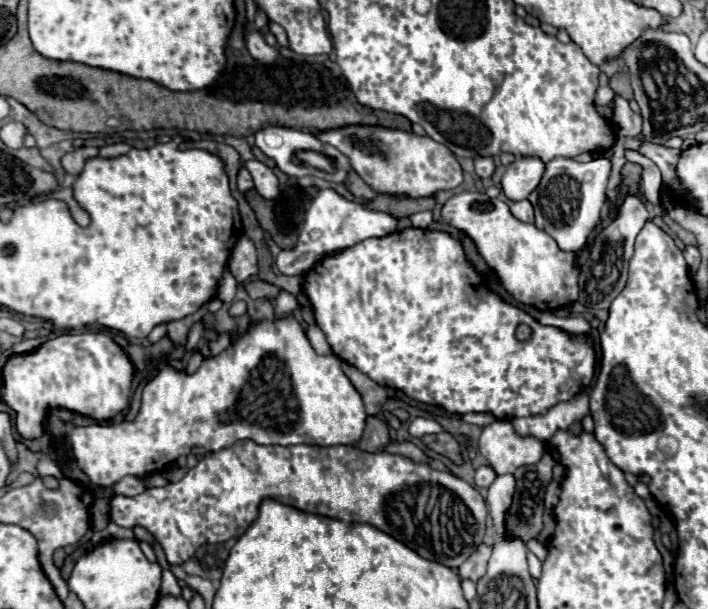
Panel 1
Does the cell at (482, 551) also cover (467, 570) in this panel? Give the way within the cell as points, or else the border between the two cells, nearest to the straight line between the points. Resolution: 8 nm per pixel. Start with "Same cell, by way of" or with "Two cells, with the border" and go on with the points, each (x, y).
Same cell, by way of (475, 560)

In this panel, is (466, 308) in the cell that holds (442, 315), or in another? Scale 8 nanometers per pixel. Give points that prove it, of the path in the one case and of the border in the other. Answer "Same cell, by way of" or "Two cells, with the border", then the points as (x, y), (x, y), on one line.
Same cell, by way of (454, 313)

